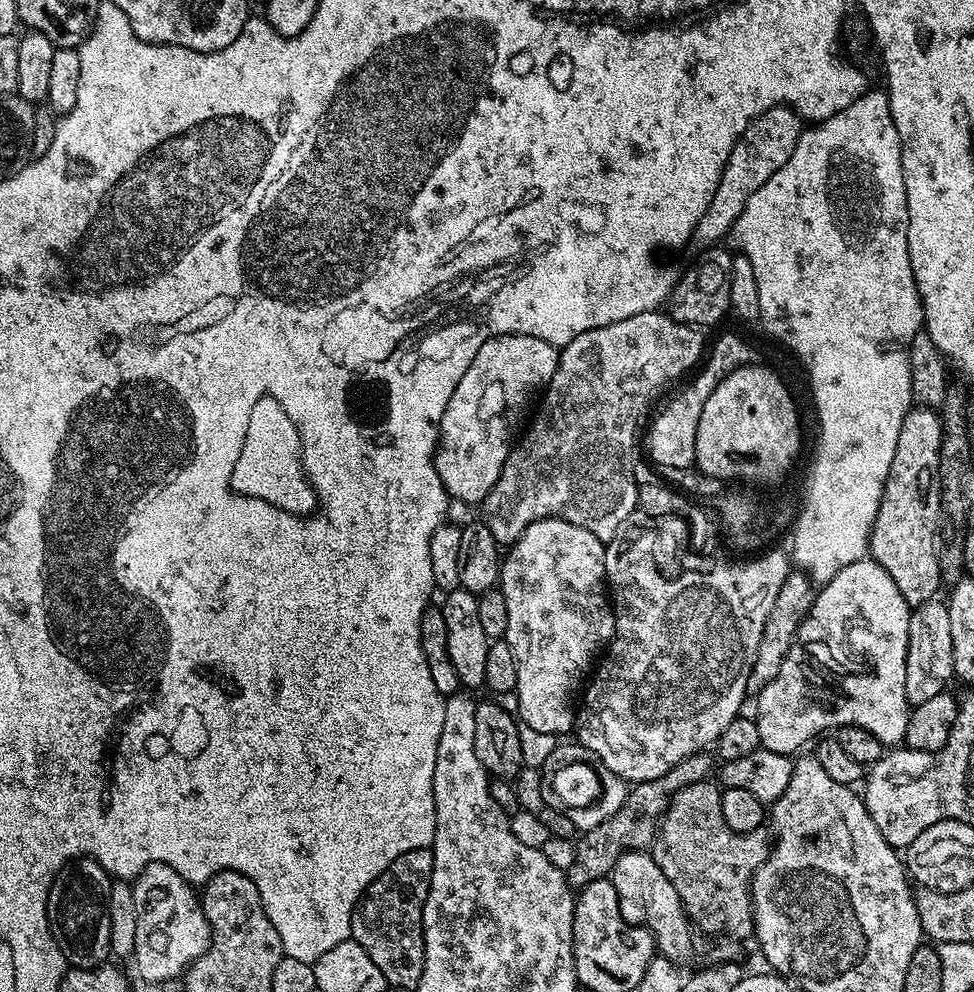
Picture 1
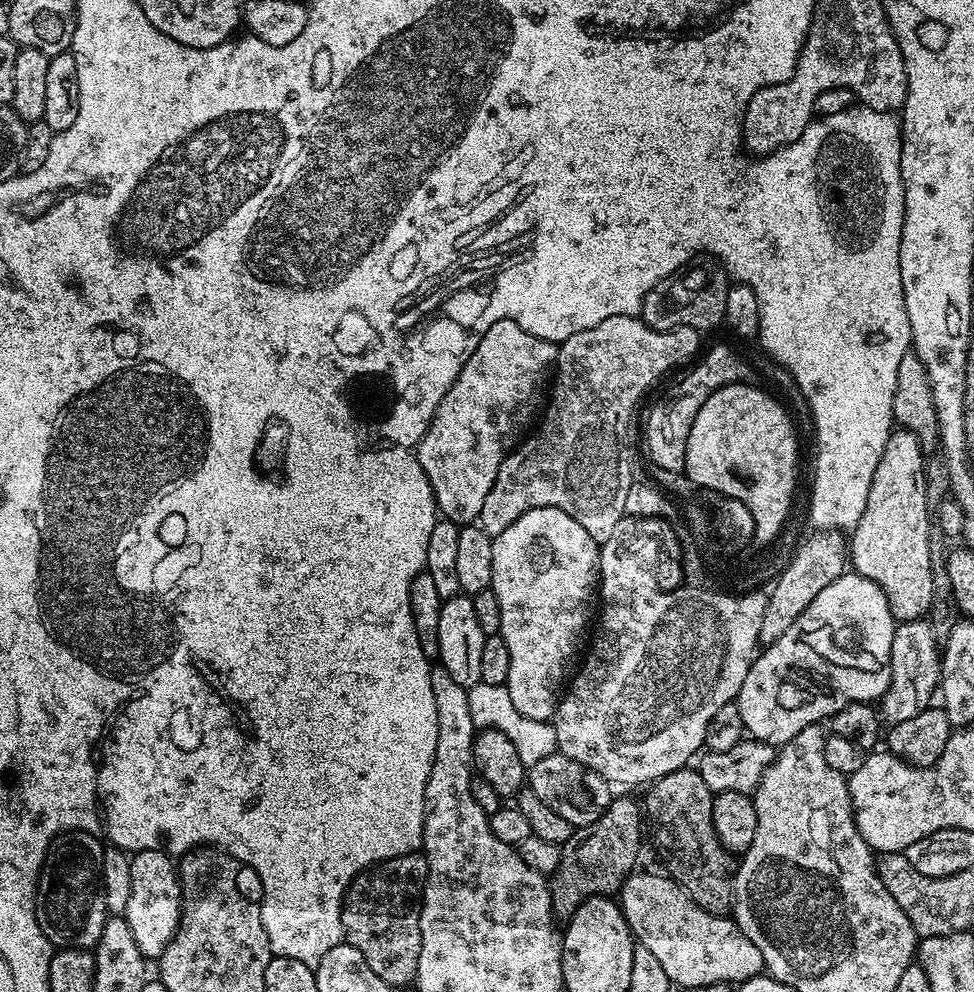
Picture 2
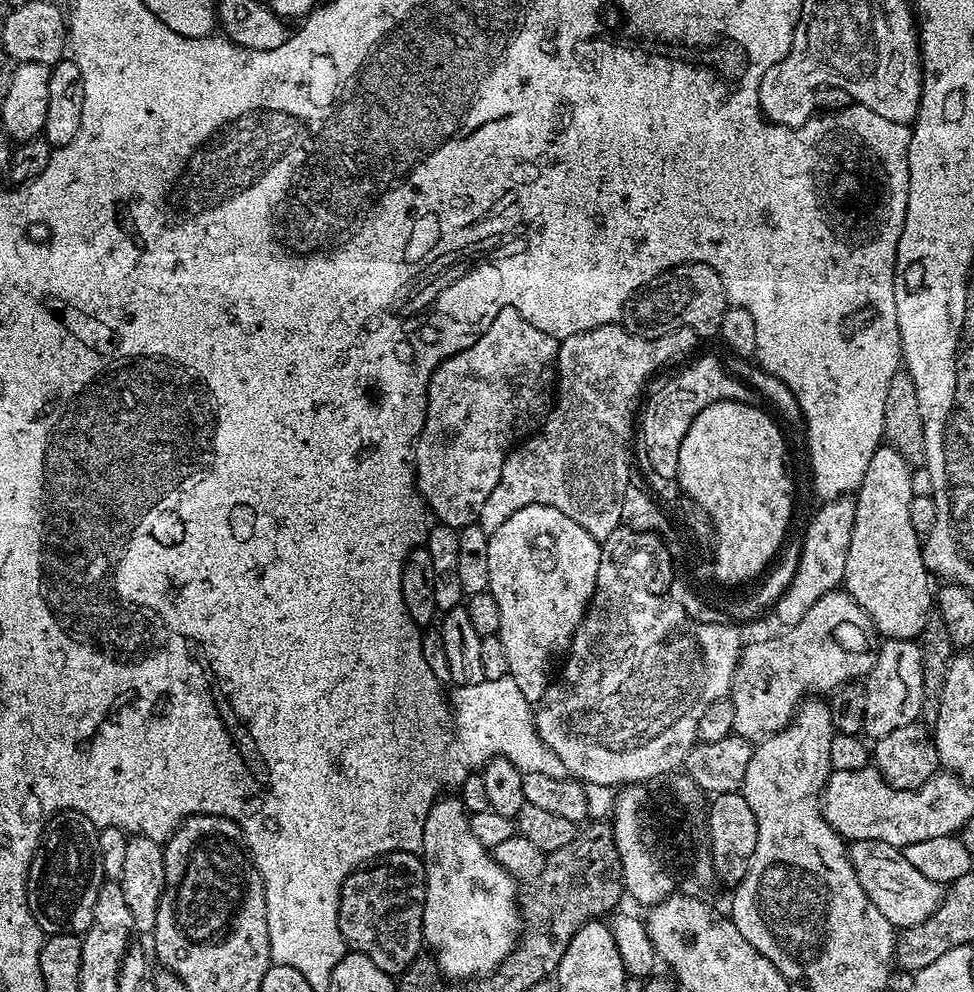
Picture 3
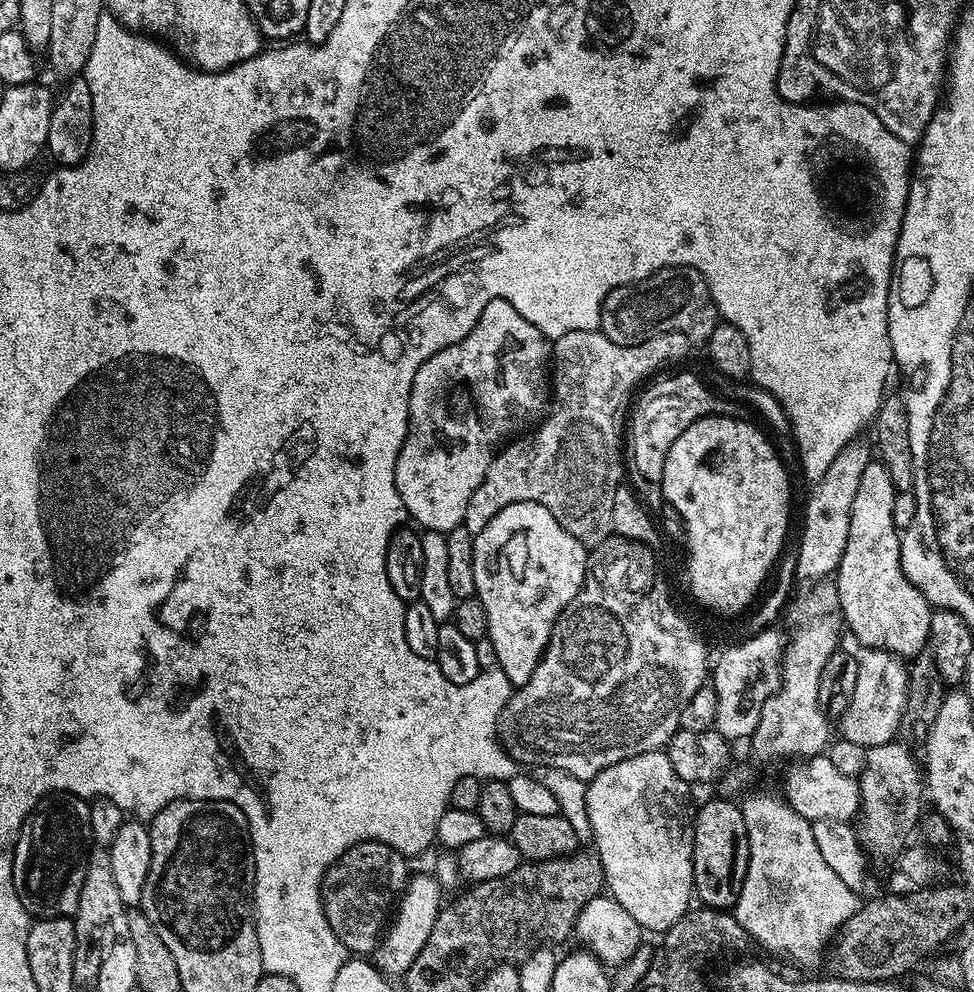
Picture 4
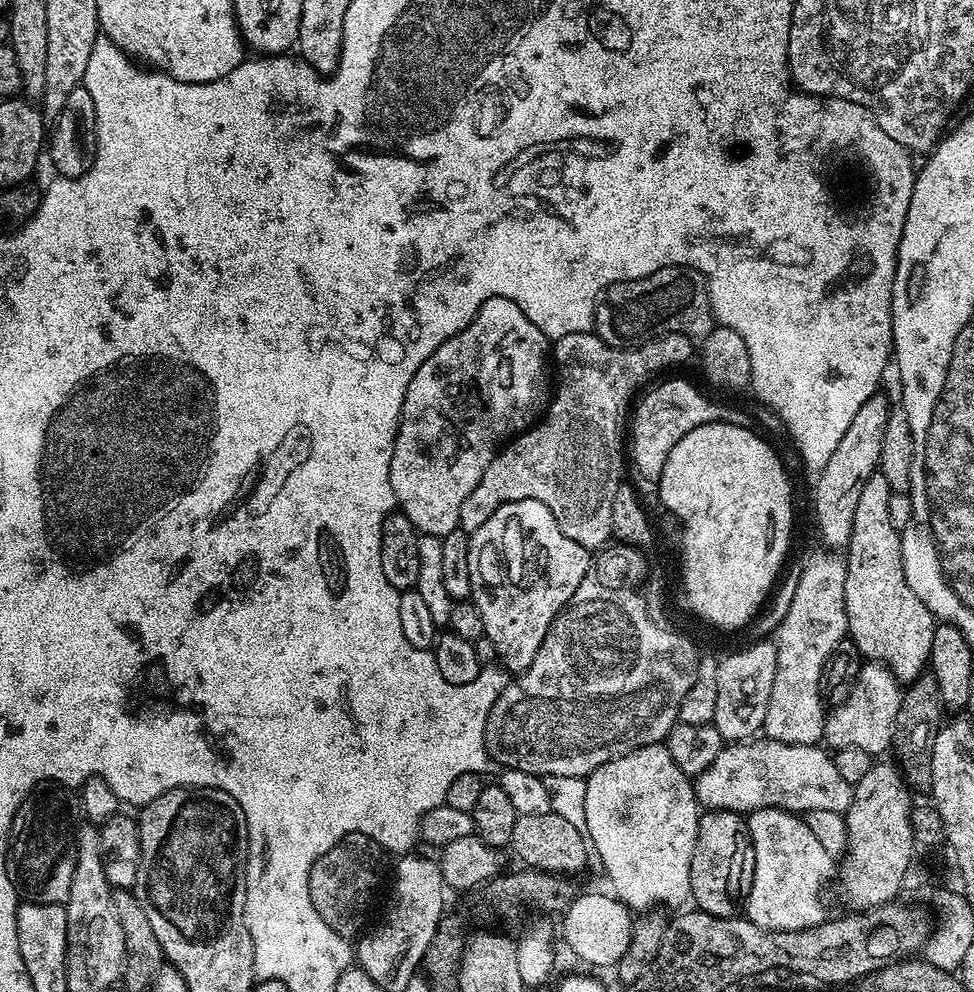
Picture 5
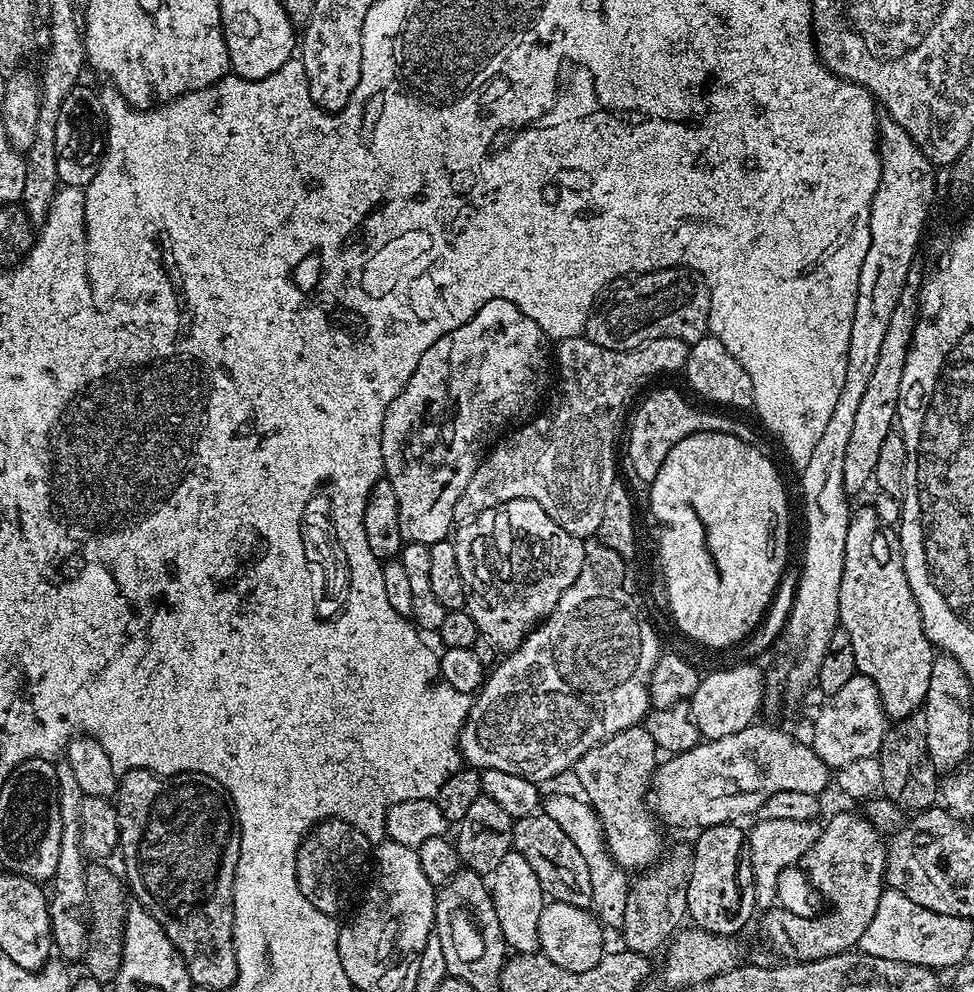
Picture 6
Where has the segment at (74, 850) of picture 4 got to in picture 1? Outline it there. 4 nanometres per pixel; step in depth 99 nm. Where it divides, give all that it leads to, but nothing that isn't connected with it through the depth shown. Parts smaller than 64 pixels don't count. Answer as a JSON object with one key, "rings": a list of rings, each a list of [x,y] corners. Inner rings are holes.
{"rings":[[[81,858],[72,861],[52,880],[48,895],[48,925],[58,950],[73,968],[99,968],[109,959],[110,914],[108,889],[110,877],[96,860]]]}

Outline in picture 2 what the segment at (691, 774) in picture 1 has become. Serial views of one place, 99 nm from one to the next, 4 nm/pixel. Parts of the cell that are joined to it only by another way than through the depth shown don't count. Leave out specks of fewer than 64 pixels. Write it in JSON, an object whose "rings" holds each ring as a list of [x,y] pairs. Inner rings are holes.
{"rings":[[[617,795],[597,820],[573,831],[572,837],[561,847],[560,864],[550,877],[553,917],[573,916],[582,902],[595,896],[611,897],[619,893],[624,881],[637,867],[640,824],[642,828],[641,805],[628,796]]]}

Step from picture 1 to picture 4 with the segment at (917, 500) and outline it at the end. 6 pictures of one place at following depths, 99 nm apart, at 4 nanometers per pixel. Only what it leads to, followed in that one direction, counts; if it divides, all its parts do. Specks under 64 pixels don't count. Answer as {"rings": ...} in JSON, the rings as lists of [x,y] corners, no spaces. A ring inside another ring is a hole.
{"rings":[[[882,462],[868,464],[858,482],[858,494],[854,494],[854,506],[850,510],[850,534],[846,538],[846,550],[842,554],[842,562],[835,570],[834,579],[843,623],[847,631],[849,628],[856,635],[860,646],[881,648],[901,658],[911,658],[928,648],[933,609],[900,568],[902,532],[899,527],[896,529],[896,499],[898,493],[894,482],[890,480],[890,470],[886,470]]]}

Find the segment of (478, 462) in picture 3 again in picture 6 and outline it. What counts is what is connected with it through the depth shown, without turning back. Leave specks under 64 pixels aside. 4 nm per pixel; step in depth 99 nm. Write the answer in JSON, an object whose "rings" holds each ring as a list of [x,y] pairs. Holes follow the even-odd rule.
{"rings":[[[494,298],[486,302],[468,322],[458,326],[456,330],[450,330],[444,334],[424,354],[414,370],[410,374],[410,380],[406,382],[404,389],[400,391],[390,402],[390,406],[384,415],[382,422],[382,458],[384,459],[384,476],[386,477],[387,487],[392,488],[394,498],[398,498],[398,526],[400,527],[401,541],[409,544],[433,544],[439,540],[449,539],[454,525],[454,502],[462,498],[462,490],[466,490],[466,482],[474,474],[474,470],[480,465],[486,453],[501,438],[509,435],[513,430],[529,423],[528,419],[536,412],[536,407],[540,404],[540,399],[548,392],[548,383],[554,380],[554,348],[548,336],[514,302]]]}

